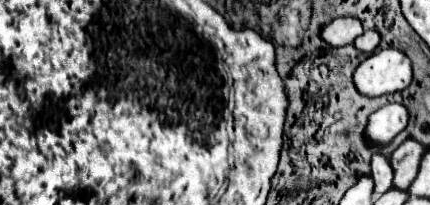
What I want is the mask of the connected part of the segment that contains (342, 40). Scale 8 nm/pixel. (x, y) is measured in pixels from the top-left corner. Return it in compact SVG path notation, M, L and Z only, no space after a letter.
M338 17L338 19L334 19L334 21L330 21L328 25L322 27L320 39L330 47L344 47L344 45L352 43L362 31L364 29L362 29L358 19Z

